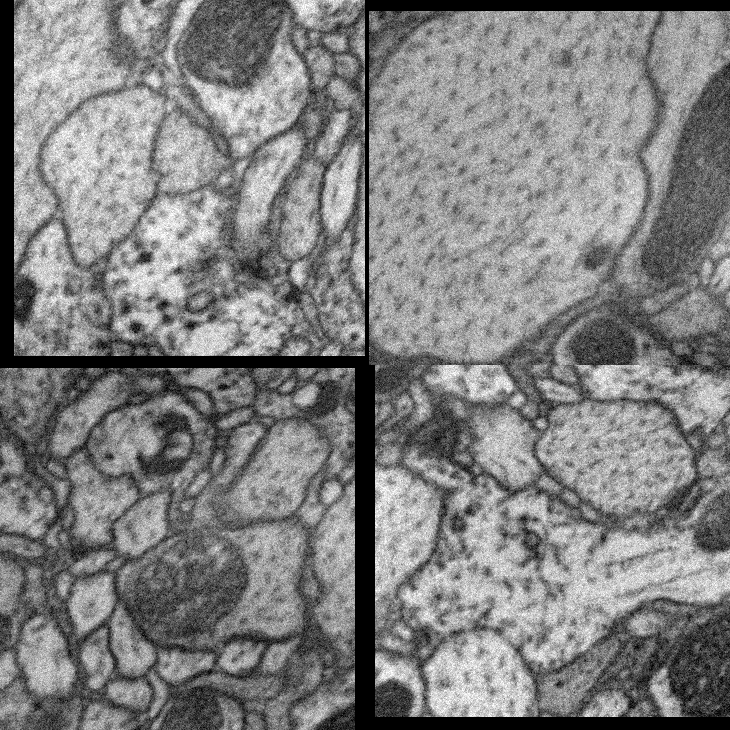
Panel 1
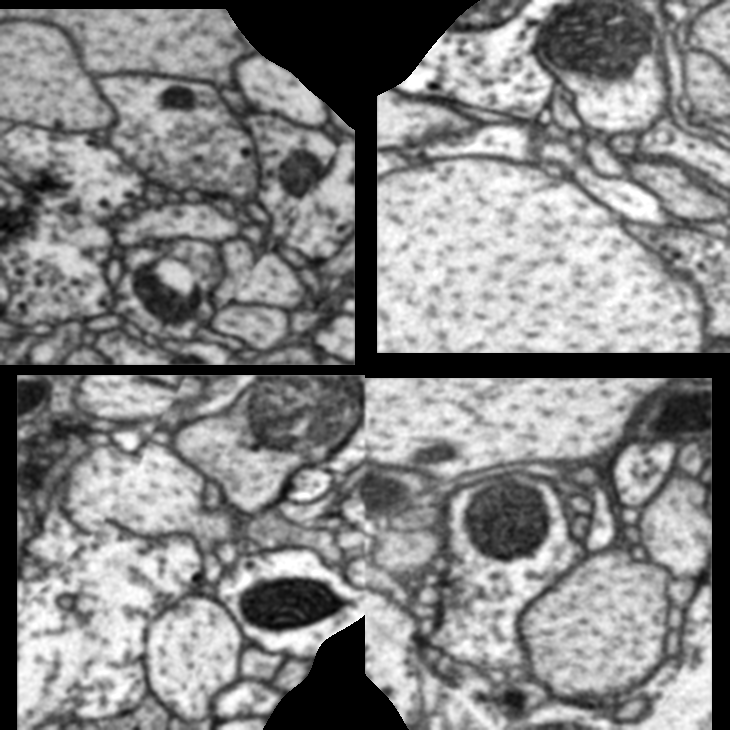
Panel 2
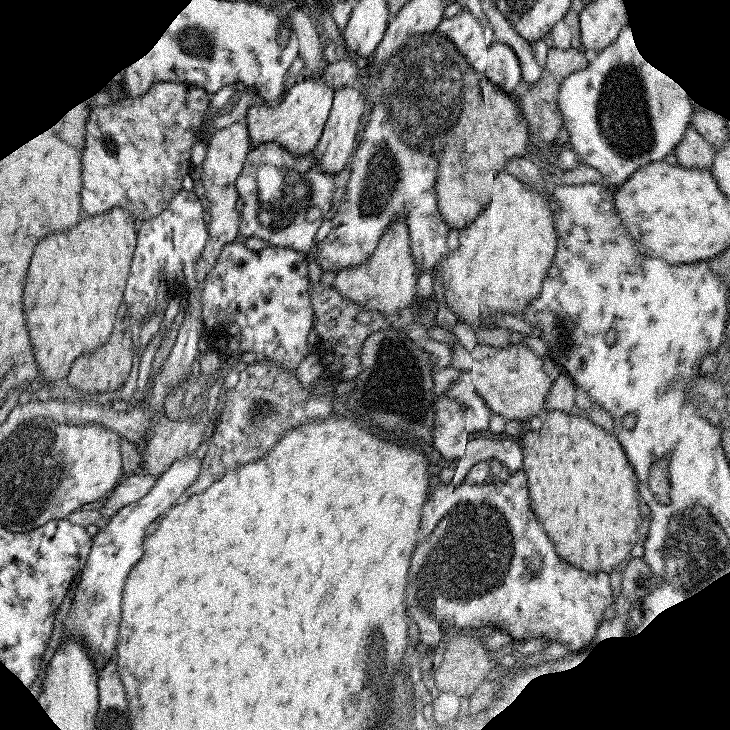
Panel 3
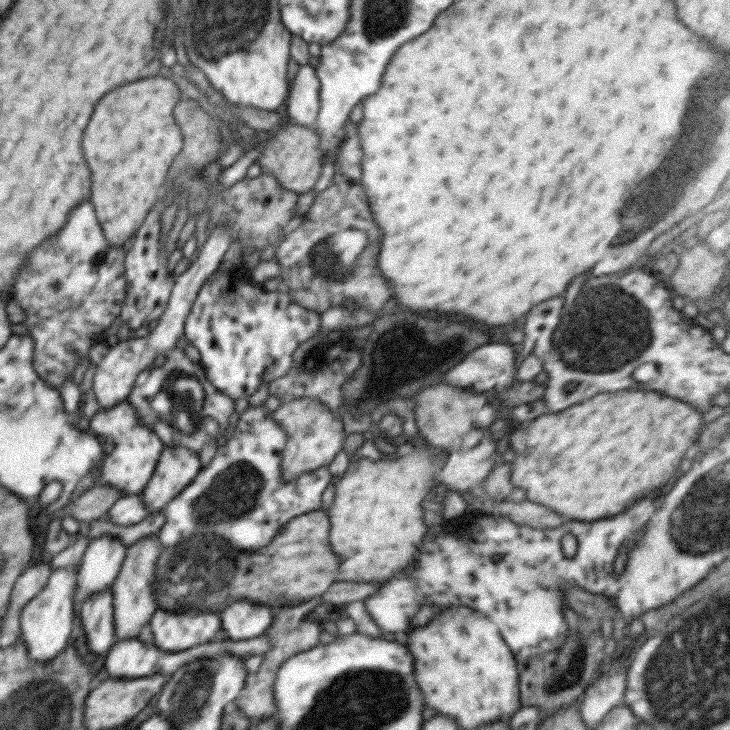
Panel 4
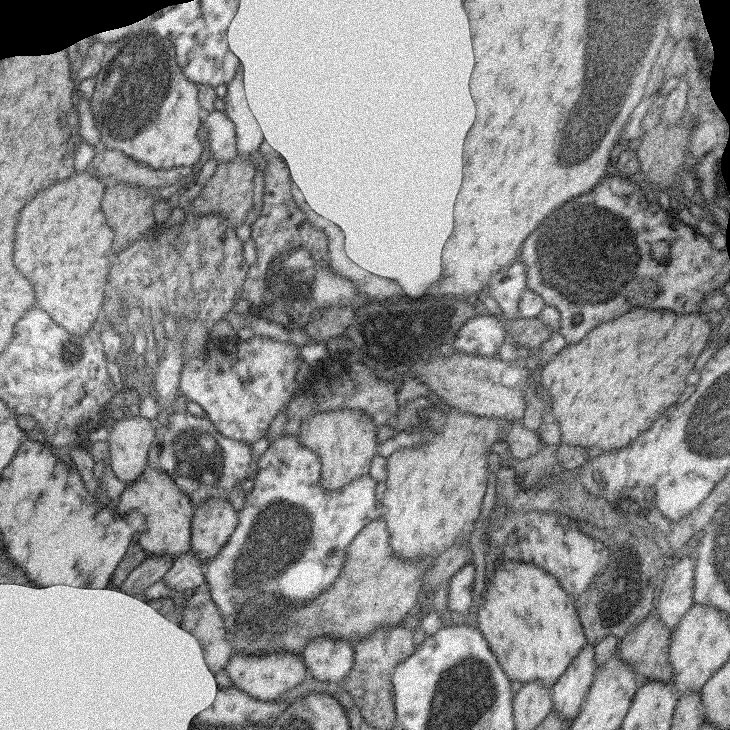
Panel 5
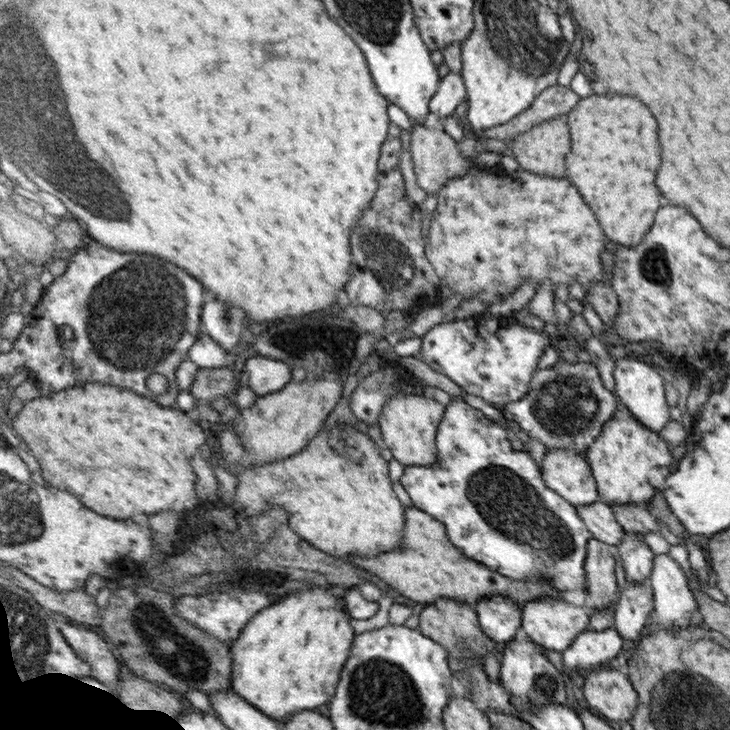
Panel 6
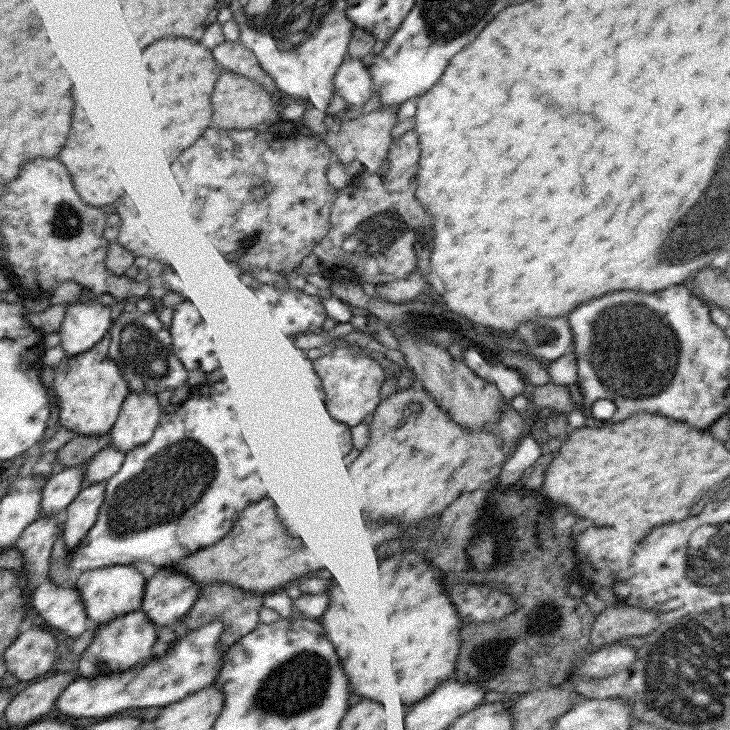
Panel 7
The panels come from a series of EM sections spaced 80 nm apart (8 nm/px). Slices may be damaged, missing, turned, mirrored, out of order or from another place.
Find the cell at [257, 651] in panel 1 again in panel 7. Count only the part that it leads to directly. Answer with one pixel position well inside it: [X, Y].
[167, 594]

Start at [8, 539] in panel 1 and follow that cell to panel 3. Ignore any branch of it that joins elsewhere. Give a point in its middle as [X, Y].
[311, 47]

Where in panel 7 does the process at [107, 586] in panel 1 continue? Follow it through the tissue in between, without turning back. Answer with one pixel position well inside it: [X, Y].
[60, 490]

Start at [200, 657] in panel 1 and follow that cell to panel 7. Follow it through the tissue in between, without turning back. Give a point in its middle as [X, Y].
[112, 590]

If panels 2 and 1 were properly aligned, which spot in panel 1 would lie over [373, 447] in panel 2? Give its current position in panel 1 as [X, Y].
[640, 194]

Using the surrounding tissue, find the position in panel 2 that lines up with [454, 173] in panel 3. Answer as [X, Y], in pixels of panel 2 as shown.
[219, 440]

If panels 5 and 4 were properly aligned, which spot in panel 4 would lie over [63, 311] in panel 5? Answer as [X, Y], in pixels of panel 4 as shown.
[110, 208]

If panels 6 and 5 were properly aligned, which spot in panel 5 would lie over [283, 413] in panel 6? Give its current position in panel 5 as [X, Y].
[470, 372]

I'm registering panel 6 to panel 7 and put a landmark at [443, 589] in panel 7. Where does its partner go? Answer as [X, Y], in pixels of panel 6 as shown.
[268, 601]

